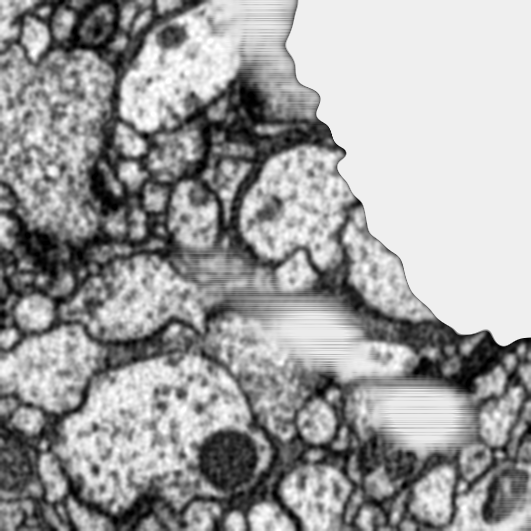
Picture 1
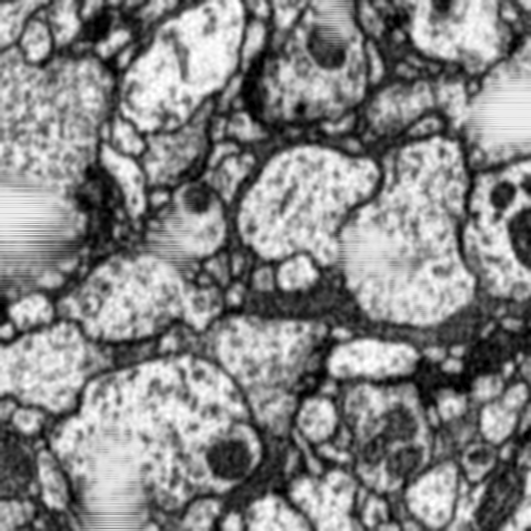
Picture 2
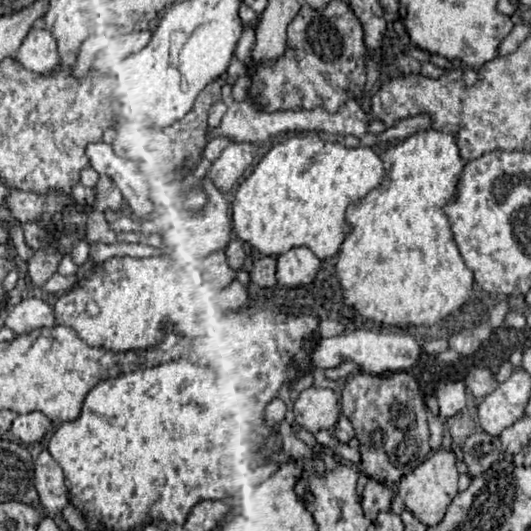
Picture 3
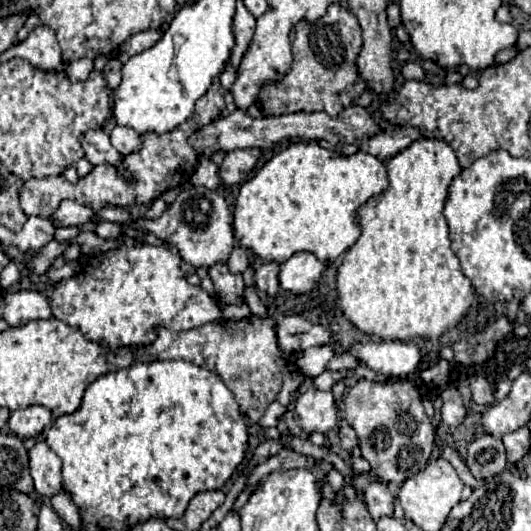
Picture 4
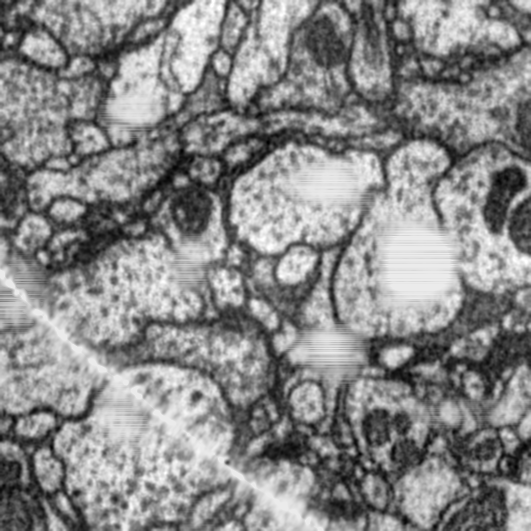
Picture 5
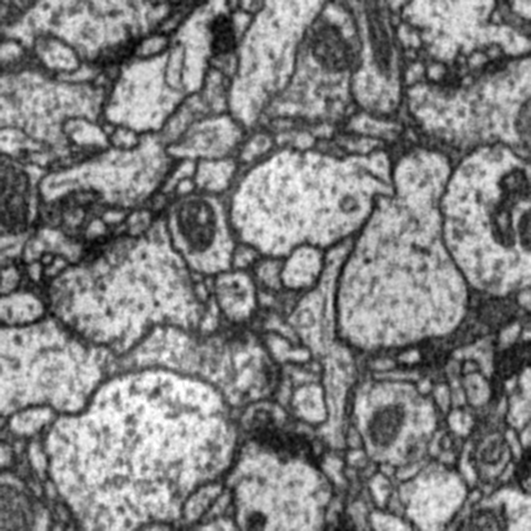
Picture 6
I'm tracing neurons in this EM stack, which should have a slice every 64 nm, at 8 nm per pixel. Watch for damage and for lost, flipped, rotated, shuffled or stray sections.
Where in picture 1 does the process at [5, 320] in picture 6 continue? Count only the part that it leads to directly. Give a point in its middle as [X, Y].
[36, 313]

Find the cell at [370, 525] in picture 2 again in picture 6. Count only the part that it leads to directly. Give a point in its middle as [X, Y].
[380, 488]

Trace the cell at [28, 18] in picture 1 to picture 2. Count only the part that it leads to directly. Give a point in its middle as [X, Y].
[38, 44]

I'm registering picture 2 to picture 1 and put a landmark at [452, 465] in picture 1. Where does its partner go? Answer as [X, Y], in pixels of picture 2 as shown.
[452, 465]

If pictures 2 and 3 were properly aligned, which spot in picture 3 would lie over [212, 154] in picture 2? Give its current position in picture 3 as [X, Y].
[210, 147]

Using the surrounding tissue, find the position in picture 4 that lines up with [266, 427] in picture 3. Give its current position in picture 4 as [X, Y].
[269, 433]

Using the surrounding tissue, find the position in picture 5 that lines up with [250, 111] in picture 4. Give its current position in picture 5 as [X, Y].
[245, 107]

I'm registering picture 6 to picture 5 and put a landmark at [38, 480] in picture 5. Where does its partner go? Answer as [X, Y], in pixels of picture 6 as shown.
[33, 476]

